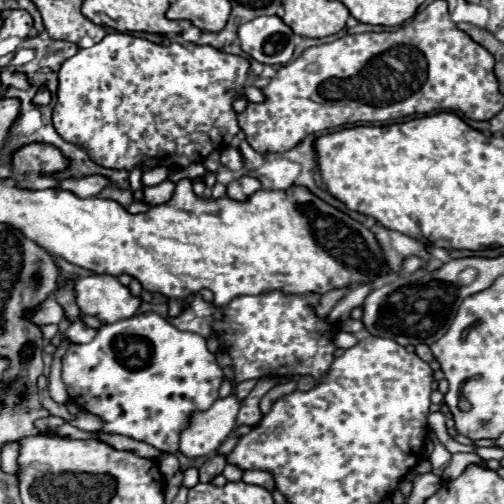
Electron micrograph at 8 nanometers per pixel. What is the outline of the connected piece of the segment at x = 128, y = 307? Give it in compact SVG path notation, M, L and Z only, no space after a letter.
M86 276L74 284L76 304L82 314L96 316L104 324L114 324L136 314L140 298L132 296L114 276Z

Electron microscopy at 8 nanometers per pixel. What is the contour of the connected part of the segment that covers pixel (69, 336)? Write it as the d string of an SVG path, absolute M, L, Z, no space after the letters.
M74 322L70 324L70 328L62 334L62 340L70 340L70 342L76 342L76 344L84 344L84 342L90 342L94 336L96 336L98 330L94 328L88 328L84 322Z

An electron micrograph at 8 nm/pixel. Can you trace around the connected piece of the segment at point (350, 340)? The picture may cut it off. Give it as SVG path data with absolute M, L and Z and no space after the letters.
M336 332L336 334L334 334L334 338L332 338L332 342L334 342L334 346L336 346L336 348L346 350L346 348L352 348L358 340L356 340L356 336L354 336L354 334L348 334L348 332Z

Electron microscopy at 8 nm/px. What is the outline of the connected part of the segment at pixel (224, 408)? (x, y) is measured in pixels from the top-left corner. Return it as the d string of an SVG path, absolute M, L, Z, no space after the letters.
M230 394L226 398L218 398L208 410L192 412L188 426L180 432L180 452L188 458L216 452L234 430L238 410L240 400Z

